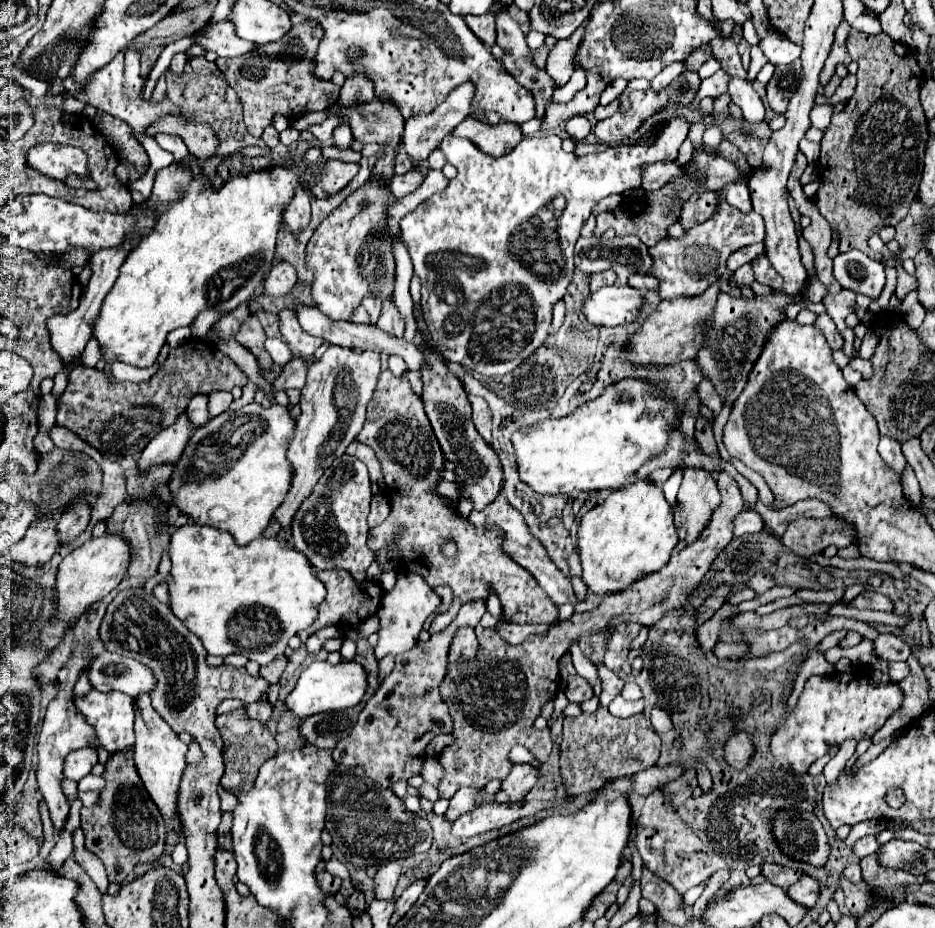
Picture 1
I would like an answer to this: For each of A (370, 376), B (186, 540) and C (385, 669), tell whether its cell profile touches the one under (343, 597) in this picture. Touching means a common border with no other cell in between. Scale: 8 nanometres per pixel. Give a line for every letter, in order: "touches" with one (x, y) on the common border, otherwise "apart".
A: apart
B: touches (319, 605)
C: apart

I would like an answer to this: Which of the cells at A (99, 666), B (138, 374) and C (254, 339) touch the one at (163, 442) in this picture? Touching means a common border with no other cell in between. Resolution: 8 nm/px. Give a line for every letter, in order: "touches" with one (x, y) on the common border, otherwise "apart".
A: apart
B: apart
C: apart

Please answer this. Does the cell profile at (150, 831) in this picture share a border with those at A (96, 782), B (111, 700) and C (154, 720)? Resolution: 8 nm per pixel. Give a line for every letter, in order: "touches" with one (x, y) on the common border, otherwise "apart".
A: touches (104, 783)
B: touches (120, 751)
C: touches (147, 790)

